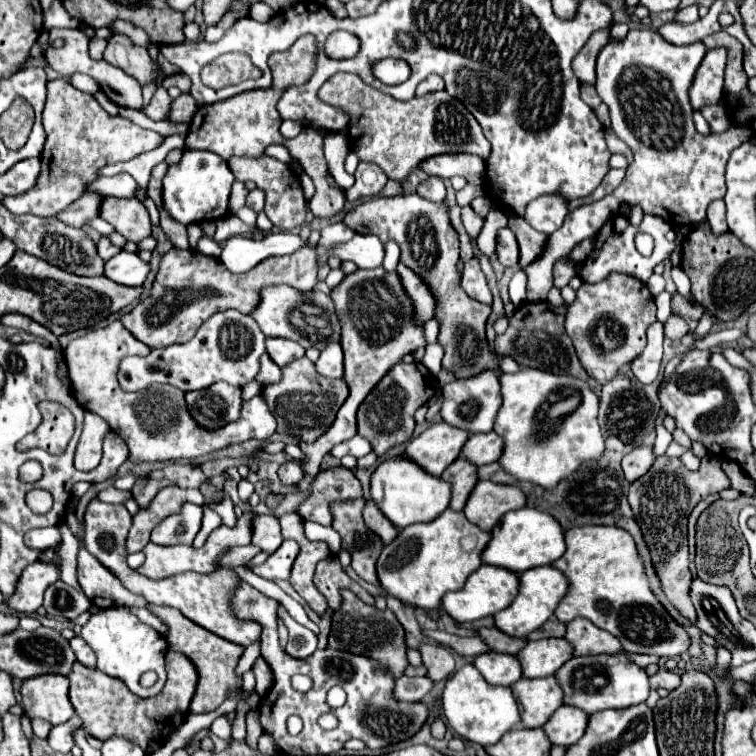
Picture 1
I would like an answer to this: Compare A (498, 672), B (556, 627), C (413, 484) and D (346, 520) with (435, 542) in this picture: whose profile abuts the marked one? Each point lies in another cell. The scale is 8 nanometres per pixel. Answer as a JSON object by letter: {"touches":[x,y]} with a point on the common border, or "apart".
{"A":"apart","B":"apart","C":{"touches":[425,521]},"D":{"touches":[375,566]}}

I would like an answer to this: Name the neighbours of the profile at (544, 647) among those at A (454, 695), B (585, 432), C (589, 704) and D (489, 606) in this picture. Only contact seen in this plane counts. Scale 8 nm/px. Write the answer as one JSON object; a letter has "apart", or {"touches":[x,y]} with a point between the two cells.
{"A":"apart","B":"apart","C":{"touches":[563,665]},"D":"apart"}

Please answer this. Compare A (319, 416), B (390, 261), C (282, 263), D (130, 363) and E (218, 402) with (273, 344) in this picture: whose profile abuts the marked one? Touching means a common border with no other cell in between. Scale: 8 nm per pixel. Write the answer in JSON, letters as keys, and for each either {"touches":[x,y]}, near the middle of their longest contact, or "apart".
{"A":{"touches":[293,361]},"B":"apart","C":"apart","D":{"touches":[265,344]},"E":"apart"}

